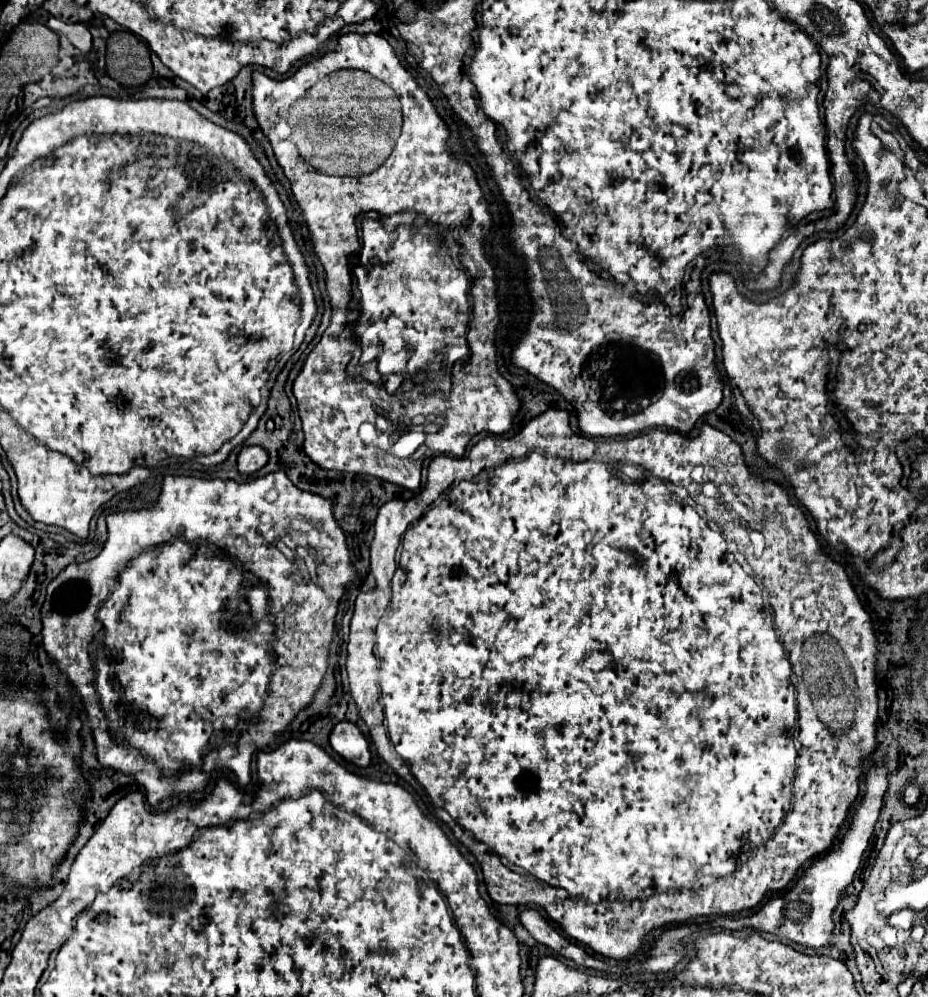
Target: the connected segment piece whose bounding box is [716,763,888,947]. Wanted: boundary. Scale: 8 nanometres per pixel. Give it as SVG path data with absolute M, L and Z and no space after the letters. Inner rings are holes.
M874 763L872 769L866 773L864 797L858 803L854 817L848 821L848 831L844 833L840 843L830 853L826 853L824 857L814 861L806 869L806 873L792 885L790 891L768 899L756 913L752 913L748 917L720 919L720 921L716 921L716 927L724 927L730 931L752 929L758 933L770 933L770 935L778 935L788 941L800 943L804 947L826 945L828 939L832 937L832 929L834 929L832 911L838 905L842 891L846 889L846 885L852 883L852 879L856 875L860 859L868 847L874 825L878 821L878 815L882 809L882 799L884 799L886 791L888 791L888 767L886 767L886 763Z

